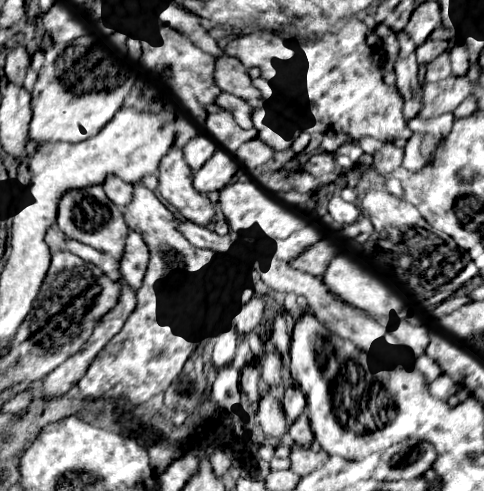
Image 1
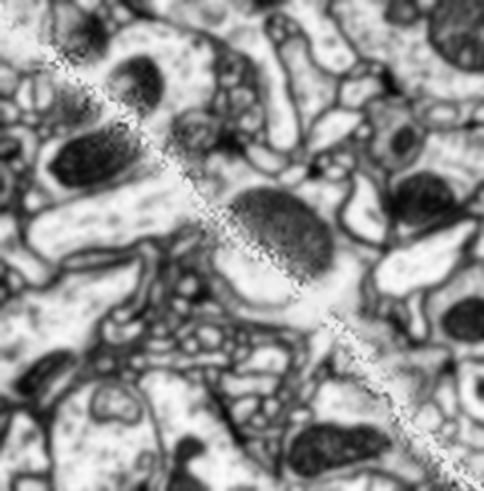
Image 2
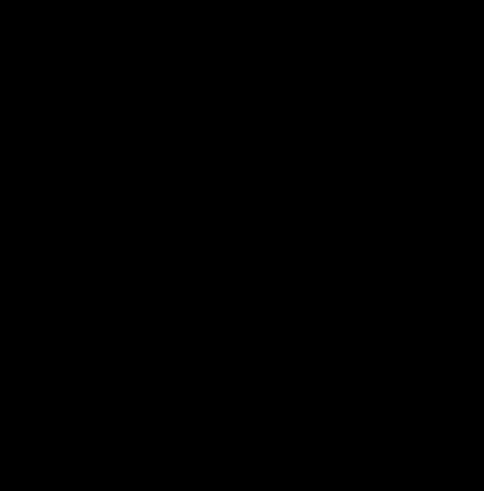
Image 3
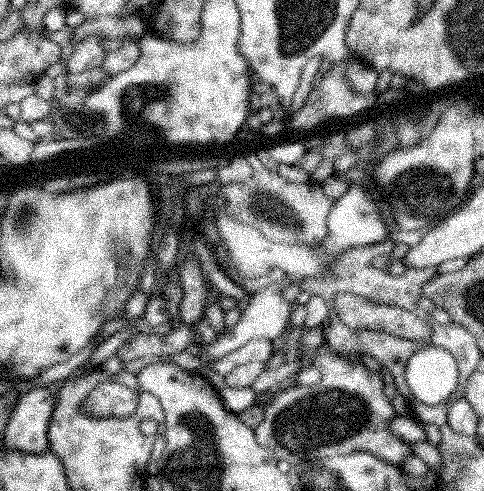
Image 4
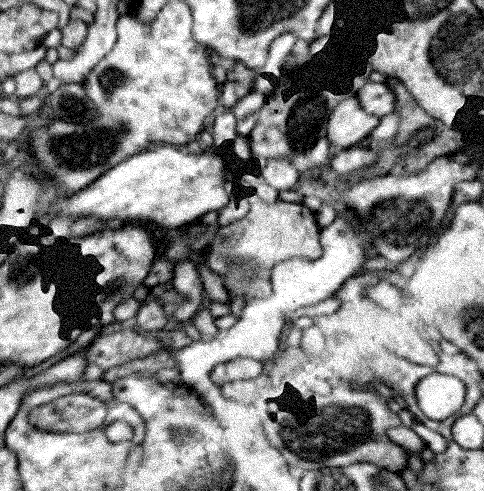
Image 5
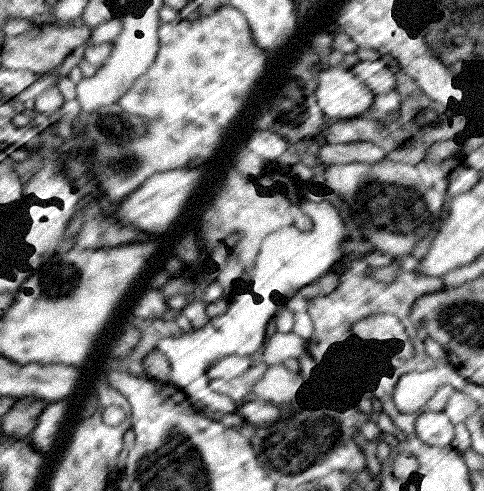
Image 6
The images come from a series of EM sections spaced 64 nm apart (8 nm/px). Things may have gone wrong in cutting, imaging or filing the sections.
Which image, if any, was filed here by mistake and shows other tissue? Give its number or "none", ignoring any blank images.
1

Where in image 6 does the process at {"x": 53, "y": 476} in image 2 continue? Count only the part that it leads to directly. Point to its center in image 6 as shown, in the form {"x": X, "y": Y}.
{"x": 79, "y": 463}

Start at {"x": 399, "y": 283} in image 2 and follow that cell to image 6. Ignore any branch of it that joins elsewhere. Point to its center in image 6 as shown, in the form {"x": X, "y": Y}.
{"x": 476, "y": 221}

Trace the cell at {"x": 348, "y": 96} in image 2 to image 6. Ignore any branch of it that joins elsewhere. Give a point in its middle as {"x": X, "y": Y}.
{"x": 375, "y": 75}

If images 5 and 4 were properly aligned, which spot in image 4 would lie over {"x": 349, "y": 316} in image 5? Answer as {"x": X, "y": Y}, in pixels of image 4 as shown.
{"x": 356, "y": 282}

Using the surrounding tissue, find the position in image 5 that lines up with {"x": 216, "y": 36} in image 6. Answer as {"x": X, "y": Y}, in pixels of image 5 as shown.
{"x": 162, "y": 32}

